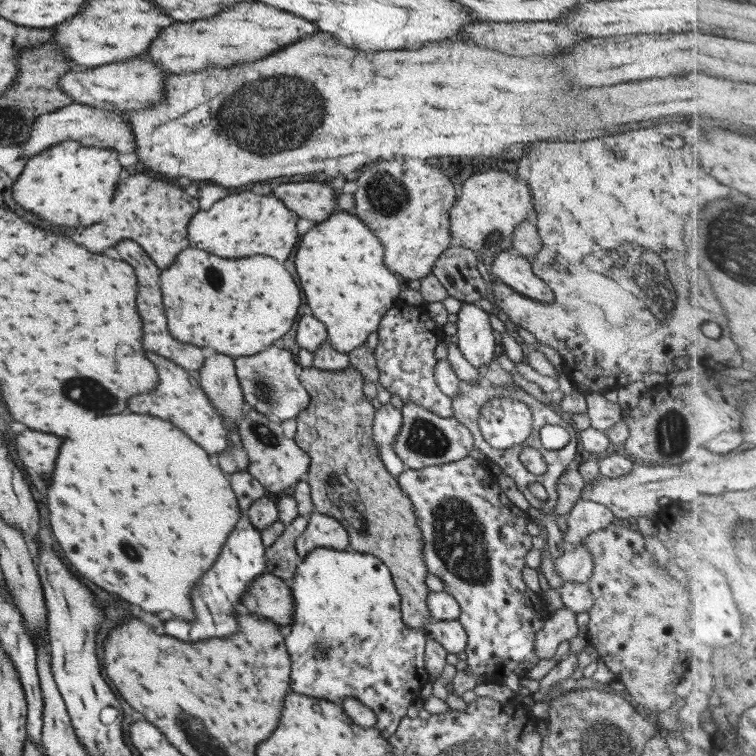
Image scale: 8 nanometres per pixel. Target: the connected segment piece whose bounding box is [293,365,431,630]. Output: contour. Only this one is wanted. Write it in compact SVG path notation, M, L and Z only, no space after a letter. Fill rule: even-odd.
M352 365L342 369L341 371L325 371L317 369L314 366L308 368L302 367L300 368L300 374L298 374L298 378L300 379L302 386L308 391L310 402L309 405L304 410L301 410L295 418L297 422L297 430L293 439L297 442L297 445L302 450L304 450L304 452L308 453L308 456L310 457L310 466L308 467L305 480L310 485L311 497L315 506L315 510L317 510L320 514L324 514L330 516L330 518L338 520L338 522L342 524L342 527L346 529L346 532L349 535L350 549L361 553L373 554L380 558L380 560L390 570L390 573L393 577L394 586L400 595L401 617L404 619L404 624L407 624L410 628L419 630L419 628L422 628L422 622L424 622L426 618L431 617L430 611L427 607L427 596L430 592L430 589L428 589L428 586L426 585L427 574L430 573L430 570L428 570L428 567L426 567L426 563L424 562L422 554L424 539L422 539L422 530L420 530L420 527L418 527L418 519L416 519L416 515L414 515L414 508L412 507L410 499L401 489L397 477L392 476L390 472L386 470L384 463L381 461L381 456L379 455L377 444L375 443L374 437L372 437L375 409L372 406L372 403L368 400L367 396L363 393L364 378L360 374L360 371ZM342 476L346 476L346 478L349 478L352 481L352 484L356 486L355 492L357 492L357 494L349 492L348 488L342 485ZM356 505L362 505L364 511L362 513L357 511L356 508L361 507L355 507Z

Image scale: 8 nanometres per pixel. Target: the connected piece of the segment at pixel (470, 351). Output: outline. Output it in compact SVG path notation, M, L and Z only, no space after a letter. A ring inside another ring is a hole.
M462 303L458 315L458 346L474 368L496 360L496 340L490 326L490 314L475 303Z

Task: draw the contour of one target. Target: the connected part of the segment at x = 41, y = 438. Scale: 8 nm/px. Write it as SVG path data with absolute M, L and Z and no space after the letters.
M36 430L21 431L12 440L14 452L18 452L20 466L34 484L42 484L44 478L54 470L60 444L62 438Z

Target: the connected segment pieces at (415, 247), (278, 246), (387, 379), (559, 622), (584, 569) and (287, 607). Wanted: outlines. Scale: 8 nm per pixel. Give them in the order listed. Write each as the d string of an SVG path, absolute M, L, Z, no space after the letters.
M388 160L362 172L356 184L356 216L384 244L384 264L408 281L432 273L436 259L450 246L452 238L448 210L456 192L448 176L416 160Z
M252 192L232 194L218 200L210 210L194 214L188 226L190 246L220 254L220 258L248 258L252 254L268 254L278 262L284 262L298 240L296 216L284 208L274 196L258 196Z
M426 305L392 307L384 314L377 332L379 341L374 356L379 368L379 382L384 388L400 396L404 403L414 401L438 416L452 417L452 399L438 388L434 378L437 363L434 348L443 339L441 327L430 319Z
M562 607L546 619L544 626L535 634L535 653L544 660L550 660L562 642L569 641L579 633L577 613Z
M580 546L571 552L566 551L554 560L554 567L558 576L564 582L587 583L594 570L594 561L590 551Z
M264 573L252 581L241 603L250 613L270 619L285 630L292 622L294 605L291 588L275 575Z

